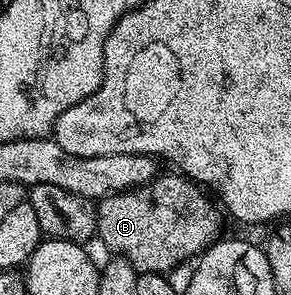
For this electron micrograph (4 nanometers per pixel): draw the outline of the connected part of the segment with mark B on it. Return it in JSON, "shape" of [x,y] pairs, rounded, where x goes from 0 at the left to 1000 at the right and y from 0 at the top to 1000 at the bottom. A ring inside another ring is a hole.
{"shape":[[[557,583],[505,624],[481,627],[474,641],[440,641],[433,654],[388,654],[378,668],[351,668],[333,695],[340,817],[378,844],[378,861],[436,875],[474,929],[577,929],[584,922],[577,912],[595,912],[605,898],[629,895],[632,885],[660,888],[763,800],[766,722],[725,678],[722,658],[674,614],[653,614],[619,583],[581,583],[595,586]]]}

